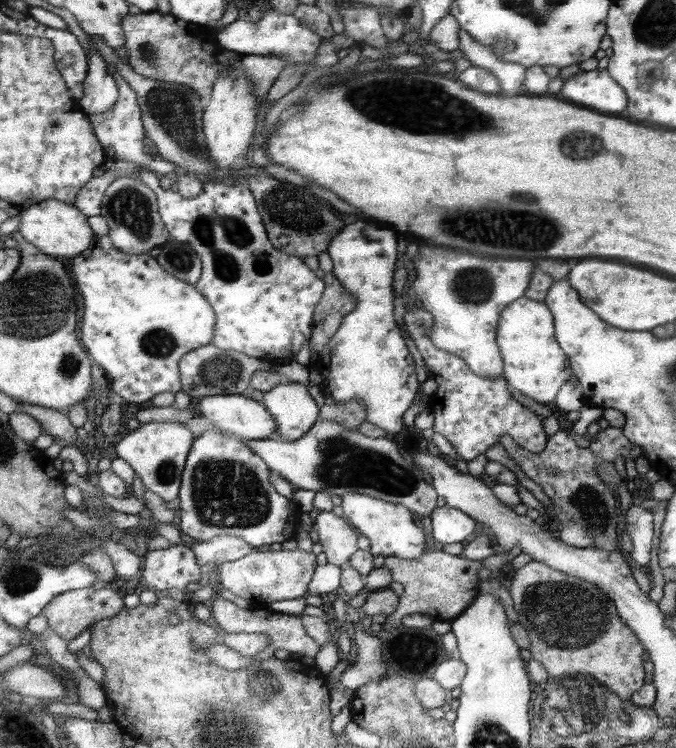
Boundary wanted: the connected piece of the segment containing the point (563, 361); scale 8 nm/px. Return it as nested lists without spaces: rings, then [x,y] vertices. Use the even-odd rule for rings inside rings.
[[[523,296],[511,302],[511,306],[505,306],[497,328],[497,344],[499,354],[503,356],[503,378],[517,392],[543,406],[553,404],[561,386],[573,376],[571,360],[555,338],[553,314],[543,302],[535,302]]]

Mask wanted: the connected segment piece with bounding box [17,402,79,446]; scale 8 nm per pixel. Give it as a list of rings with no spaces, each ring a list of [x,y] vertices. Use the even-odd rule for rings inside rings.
[[[17,402],[17,412],[31,414],[33,418],[37,418],[43,424],[45,434],[51,434],[73,446],[79,444],[77,426],[71,422],[67,412],[59,412],[59,410],[53,410],[47,406],[37,406],[33,402]]]

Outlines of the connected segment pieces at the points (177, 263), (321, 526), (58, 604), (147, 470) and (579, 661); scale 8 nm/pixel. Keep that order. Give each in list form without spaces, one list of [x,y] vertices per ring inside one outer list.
[[[171,238],[161,248],[161,254],[157,258],[167,272],[175,274],[181,280],[187,280],[189,284],[197,286],[199,280],[203,278],[203,260],[199,258],[197,250],[191,244]]]
[[[321,512],[315,520],[315,528],[321,538],[323,554],[327,556],[327,564],[345,566],[351,564],[353,556],[359,552],[359,532],[351,526],[351,522],[343,516],[335,516],[333,512]]]
[[[85,588],[85,590],[75,590],[75,592],[67,592],[67,594],[59,594],[59,598],[55,598],[51,602],[51,606],[47,606],[47,610],[43,612],[43,616],[47,618],[47,624],[67,642],[75,640],[77,636],[81,636],[81,632],[89,630],[91,626],[95,626],[97,622],[103,622],[107,618],[117,618],[121,612],[125,610],[123,606],[123,598],[115,592],[115,588]]]
[[[149,422],[119,440],[119,456],[139,474],[145,488],[157,492],[167,504],[181,500],[183,476],[195,446],[195,434],[179,422]]]
[[[529,562],[521,566],[519,570],[513,572],[509,592],[513,598],[513,608],[517,612],[517,624],[521,624],[527,632],[529,640],[529,654],[531,660],[537,660],[549,678],[559,678],[559,676],[573,676],[573,678],[583,678],[583,676],[593,676],[601,684],[605,684],[611,692],[615,692],[621,700],[629,700],[629,694],[633,694],[637,688],[643,686],[643,642],[639,636],[619,620],[615,612],[615,602],[595,584],[583,582],[573,576],[565,576],[563,572],[557,572],[555,568],[547,568],[547,564],[541,562]]]

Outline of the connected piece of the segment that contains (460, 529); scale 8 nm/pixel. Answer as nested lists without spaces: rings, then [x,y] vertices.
[[[443,506],[435,508],[431,512],[431,526],[433,526],[433,540],[449,546],[449,544],[463,544],[465,538],[475,530],[475,520],[471,520],[467,514]]]

